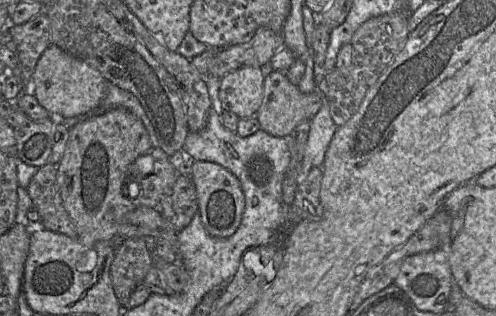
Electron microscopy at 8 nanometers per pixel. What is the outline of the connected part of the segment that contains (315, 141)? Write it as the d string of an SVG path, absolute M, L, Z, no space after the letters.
M325 97L320 110L309 122L310 130L297 185L307 178L311 168L322 167L326 151L338 128L330 115L330 107Z

